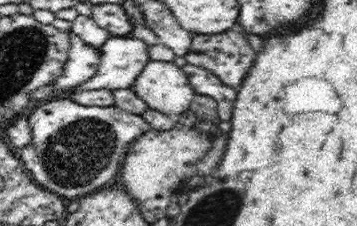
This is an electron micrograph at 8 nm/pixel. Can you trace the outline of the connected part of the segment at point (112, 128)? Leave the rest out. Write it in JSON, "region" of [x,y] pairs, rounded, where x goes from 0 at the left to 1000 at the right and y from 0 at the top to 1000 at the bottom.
{"region":[[[193,434],[148,438],[104,473],[78,513],[78,535],[87,562],[87,628],[53,655],[53,704],[104,819],[185,889],[255,863],[311,796],[333,792],[333,761],[364,637],[429,571],[403,518],[367,504],[328,465],[238,469]]]}

